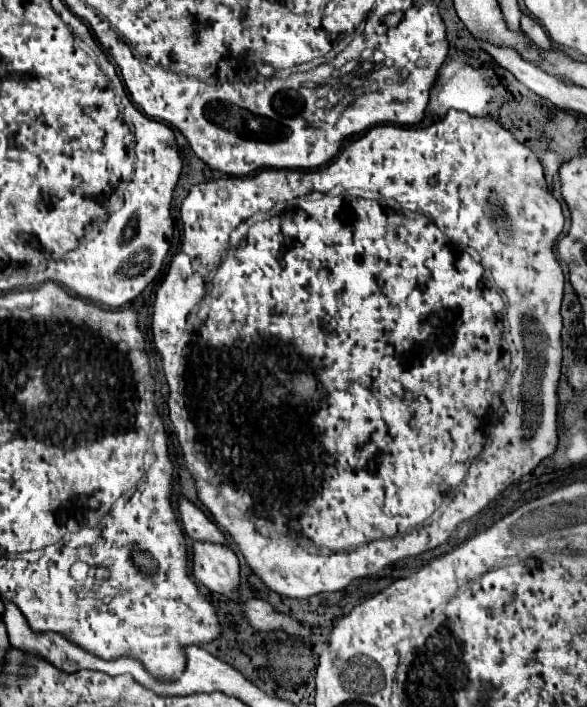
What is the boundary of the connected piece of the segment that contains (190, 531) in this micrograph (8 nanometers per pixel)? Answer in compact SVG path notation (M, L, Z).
M186 497L178 499L178 511L180 511L180 521L190 539L200 539L200 541L216 541L216 543L226 543L226 537L218 531L218 527L204 515L202 509L198 509L192 501Z

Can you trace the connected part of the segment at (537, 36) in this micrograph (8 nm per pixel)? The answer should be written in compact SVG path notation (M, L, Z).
M522 15L522 29L524 29L524 33L526 33L540 49L546 49L546 51L554 49L552 43L550 43L550 39L548 39L548 35L544 33L544 29L542 29L532 17Z

